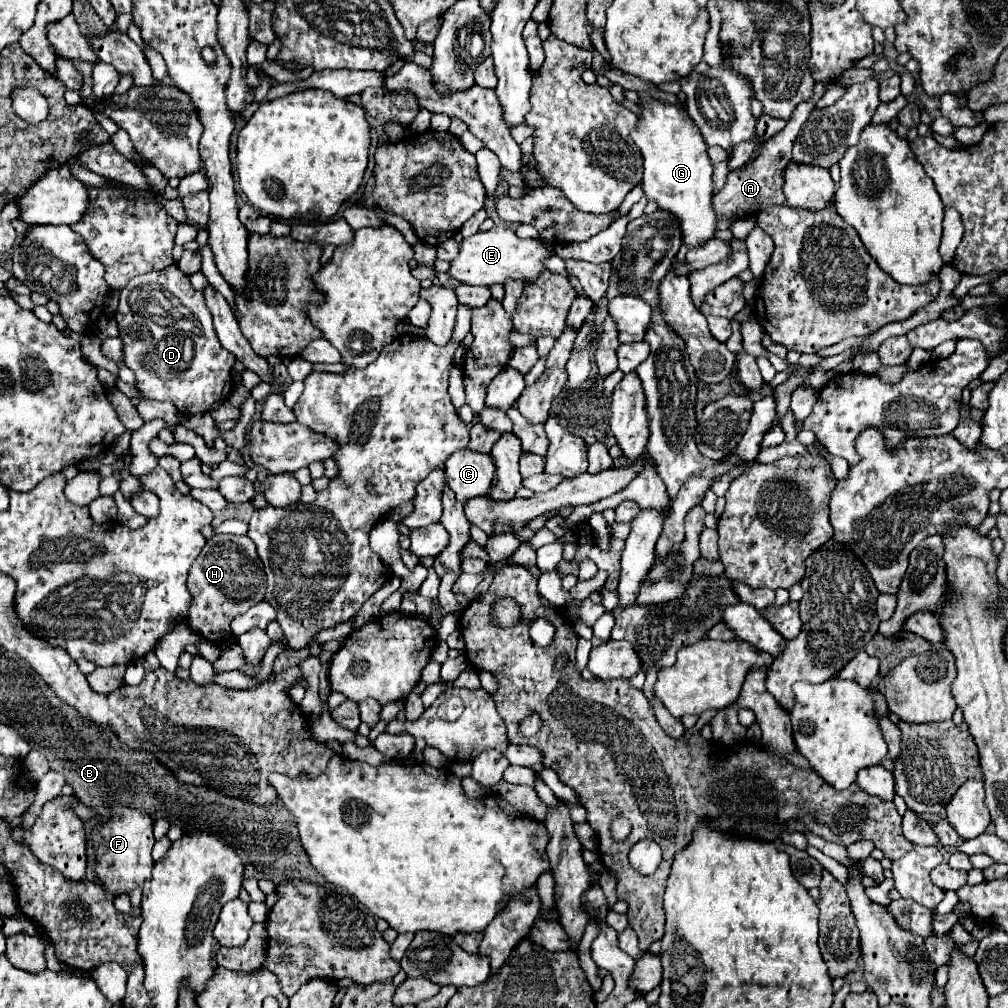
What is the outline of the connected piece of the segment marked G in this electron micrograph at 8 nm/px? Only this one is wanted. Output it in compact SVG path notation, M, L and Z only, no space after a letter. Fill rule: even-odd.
M640 100L640 114L638 124L632 132L632 140L642 152L644 158L644 178L642 188L648 200L654 200L662 210L672 212L680 220L680 228L684 234L684 244L688 248L698 248L706 240L716 234L716 214L712 210L712 162L708 158L708 146L702 140L696 124L688 118L686 110L676 104L662 102L662 100Z

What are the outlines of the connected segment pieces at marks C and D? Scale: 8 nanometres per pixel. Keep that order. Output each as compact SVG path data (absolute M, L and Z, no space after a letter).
M468 448L456 450L446 460L446 480L458 502L486 496L494 478L494 464L488 454L470 452Z
M176 264L160 270L136 276L120 292L120 304L116 310L116 322L122 338L124 364L134 372L136 388L146 396L160 402L172 402L182 414L204 414L216 404L224 402L232 388L232 366L236 362L232 352L226 352L218 344L210 310L206 308L202 292L196 292L184 272Z

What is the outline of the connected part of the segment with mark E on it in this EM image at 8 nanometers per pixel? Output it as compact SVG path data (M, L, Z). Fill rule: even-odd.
M494 226L488 232L478 232L460 242L458 256L454 260L450 260L448 276L458 280L460 284L470 284L470 286L504 284L506 278L532 282L546 270L544 258L548 258L552 254L554 252L544 248L544 244L540 240L530 240L530 238L522 240L510 228Z

